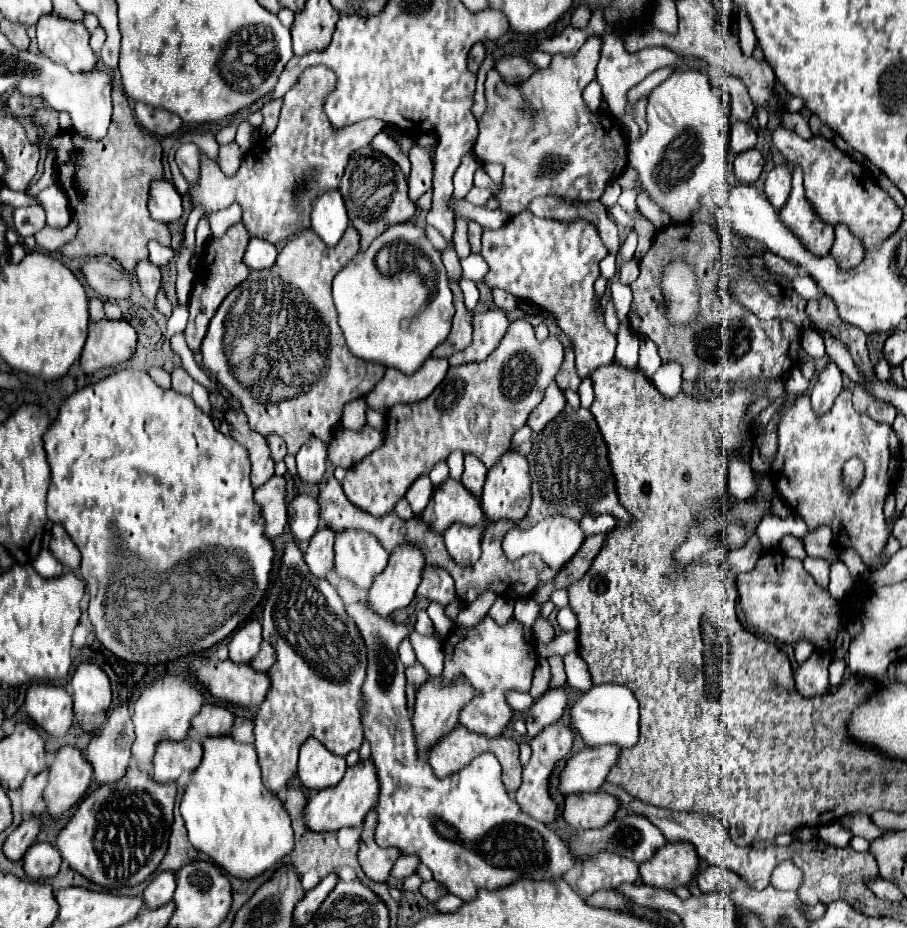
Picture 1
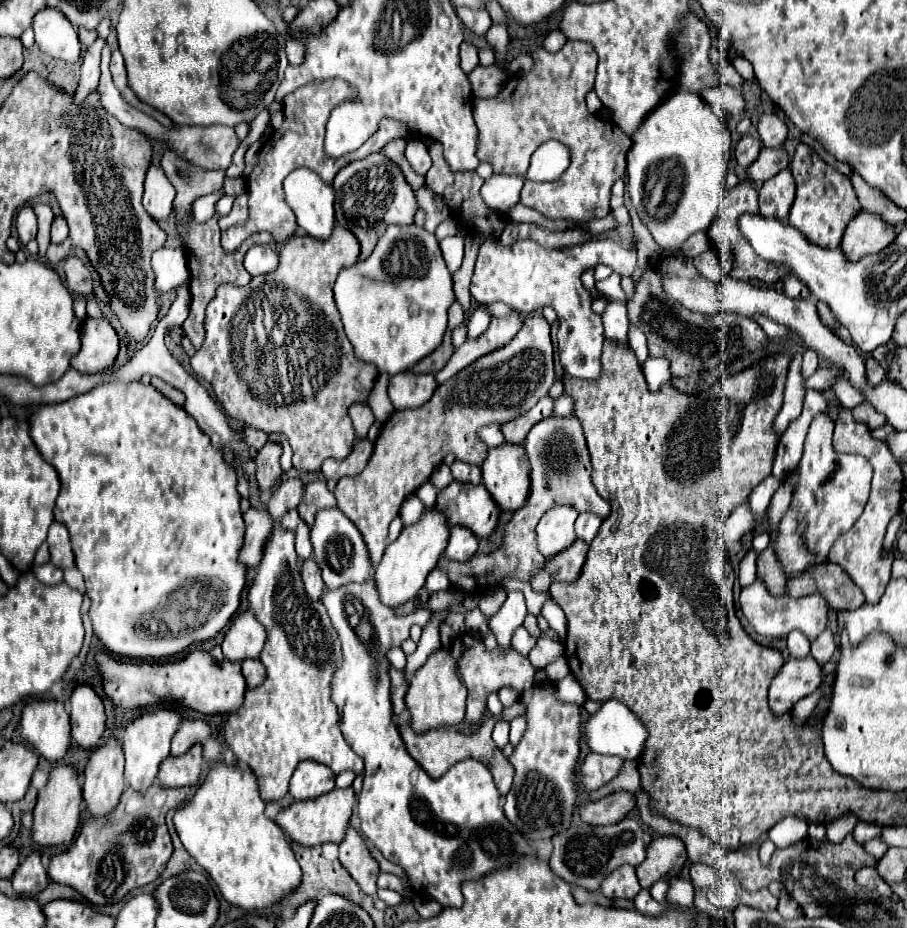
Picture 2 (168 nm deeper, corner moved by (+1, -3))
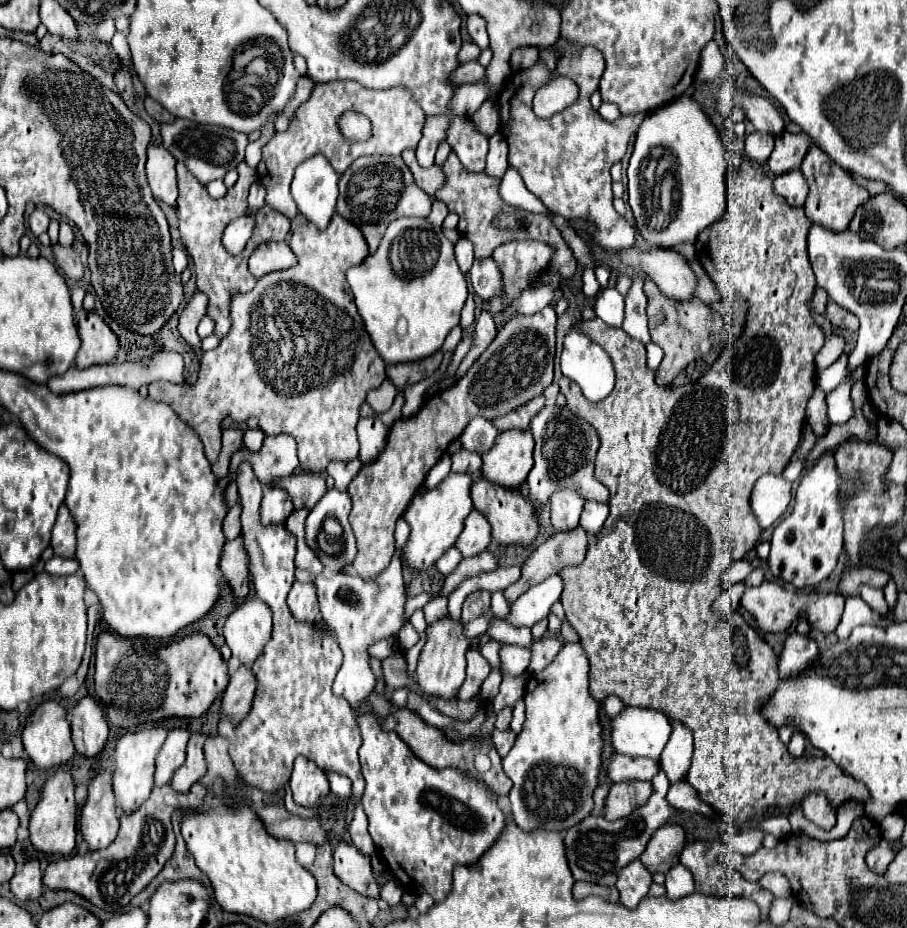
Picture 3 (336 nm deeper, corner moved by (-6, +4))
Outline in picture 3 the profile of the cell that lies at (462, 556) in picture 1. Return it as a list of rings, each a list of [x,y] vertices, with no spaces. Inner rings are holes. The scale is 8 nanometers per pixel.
[[[471,510],[471,514],[465,518],[465,528],[455,542],[457,550],[463,554],[463,558],[469,558],[485,552],[489,542],[491,542],[491,526],[487,518],[481,512]]]

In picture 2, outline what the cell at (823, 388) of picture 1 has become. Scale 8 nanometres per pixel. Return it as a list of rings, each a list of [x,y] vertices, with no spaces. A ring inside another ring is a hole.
[[[828,413],[814,415],[800,459],[800,485],[780,523],[776,539],[776,553],[786,575],[796,575],[812,563],[824,563],[832,543],[854,525],[868,501],[872,465],[863,456],[836,453],[832,447],[832,431],[834,423]]]

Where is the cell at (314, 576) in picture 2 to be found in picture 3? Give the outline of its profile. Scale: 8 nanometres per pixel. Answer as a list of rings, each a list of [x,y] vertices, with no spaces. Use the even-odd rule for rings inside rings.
[[[295,582],[287,596],[287,606],[295,620],[303,624],[313,624],[319,618],[319,602],[313,582]]]

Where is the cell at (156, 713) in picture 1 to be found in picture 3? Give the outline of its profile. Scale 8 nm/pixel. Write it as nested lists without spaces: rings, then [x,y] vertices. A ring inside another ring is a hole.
[[[149,728],[139,732],[127,732],[117,740],[115,746],[115,772],[113,772],[113,794],[115,806],[123,814],[135,812],[153,790],[153,774],[155,774],[155,756],[161,750],[167,738],[167,730]]]

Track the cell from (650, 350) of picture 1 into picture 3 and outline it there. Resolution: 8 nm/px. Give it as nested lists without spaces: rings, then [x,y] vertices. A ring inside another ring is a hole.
[[[635,278],[629,294],[625,296],[625,318],[623,318],[621,330],[625,330],[629,338],[639,340],[643,344],[651,340],[649,330],[647,330],[645,304],[647,304],[647,296],[643,294],[643,280]]]

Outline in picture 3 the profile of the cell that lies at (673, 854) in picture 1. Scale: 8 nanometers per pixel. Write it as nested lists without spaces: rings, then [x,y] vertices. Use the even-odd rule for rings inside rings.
[[[679,824],[661,826],[649,840],[645,852],[639,856],[645,868],[653,872],[667,872],[679,864],[679,854],[685,846],[685,830]]]

